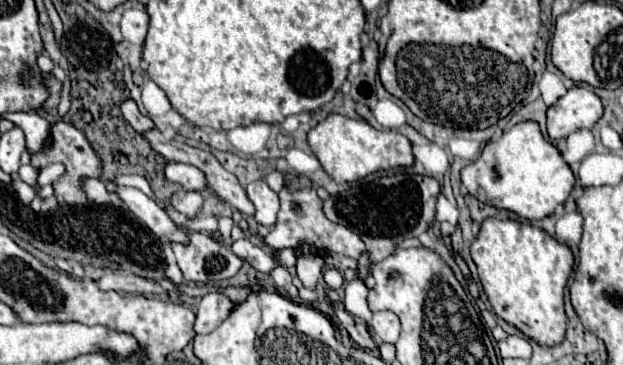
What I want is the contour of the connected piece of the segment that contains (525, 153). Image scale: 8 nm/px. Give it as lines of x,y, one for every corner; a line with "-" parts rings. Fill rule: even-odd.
535,121
517,123
501,139
489,141
477,161
461,171
461,181
469,193
485,205
507,209
523,219
539,221
549,217
557,205
569,197
575,177
559,151
541,135

